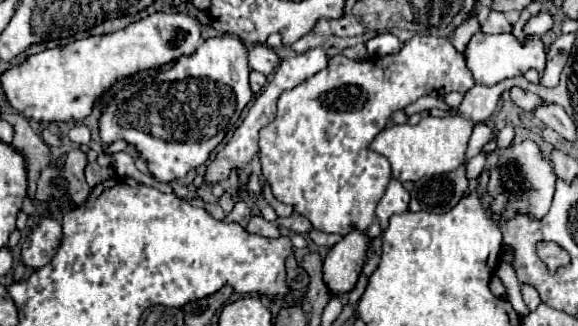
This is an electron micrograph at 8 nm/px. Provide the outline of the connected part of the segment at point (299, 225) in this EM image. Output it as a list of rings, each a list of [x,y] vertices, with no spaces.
[[[293,213],[293,215],[287,217],[287,219],[277,219],[277,225],[289,227],[289,229],[293,229],[295,233],[301,233],[301,235],[307,235],[309,231],[315,229],[315,227],[311,225],[311,221],[307,221],[305,217],[301,217],[301,215],[297,215],[297,213]]]

